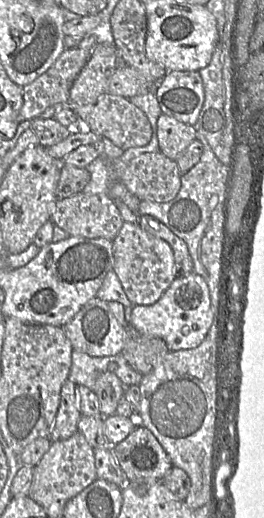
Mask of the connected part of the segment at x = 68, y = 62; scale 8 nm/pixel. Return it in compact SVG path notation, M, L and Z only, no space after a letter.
M78 47L65 48L54 64L32 83L23 87L23 105L18 113L18 122L33 120L50 106L69 105L70 89L87 63L90 52Z

